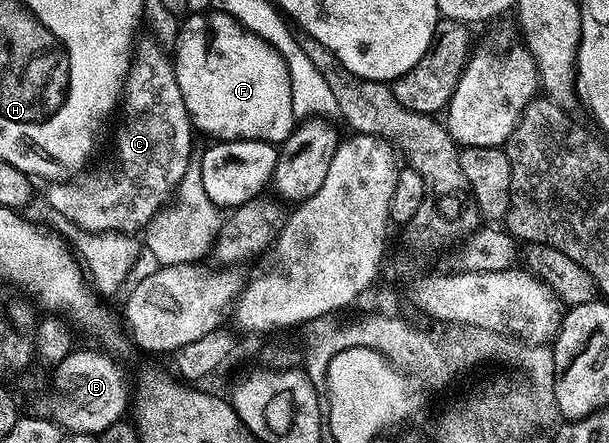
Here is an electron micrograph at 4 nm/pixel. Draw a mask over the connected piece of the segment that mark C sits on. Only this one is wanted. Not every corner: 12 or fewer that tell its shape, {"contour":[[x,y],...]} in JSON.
{"contour":[[140,38],[115,156],[46,184],[84,233],[142,232],[193,163],[172,56]]}

